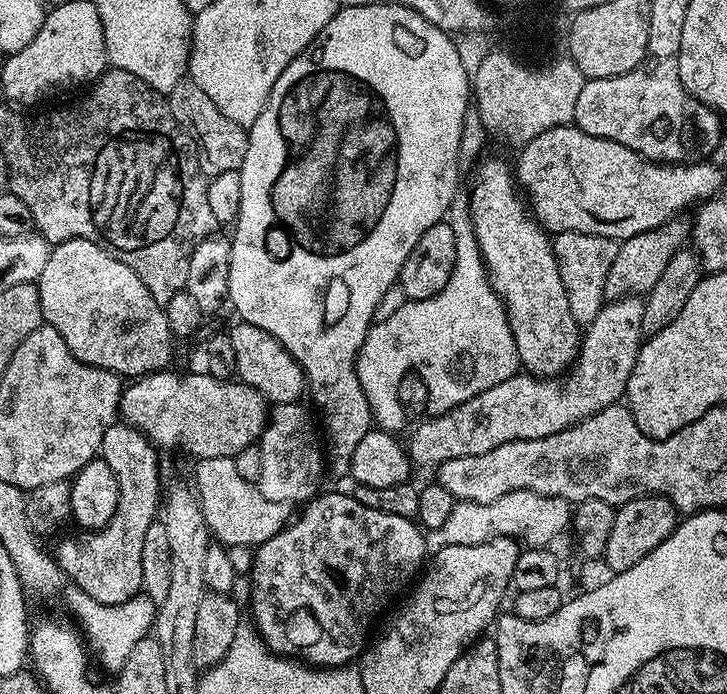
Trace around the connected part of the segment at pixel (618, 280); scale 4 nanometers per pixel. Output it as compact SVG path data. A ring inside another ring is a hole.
M687 215L675 216L654 230L646 230L646 234L634 234L634 238L619 241L620 249L614 254L614 266L610 266L610 274L606 282L605 297L609 301L619 300L621 296L647 294L662 278L662 270L670 263L670 258L678 254L689 243L694 232L694 224Z

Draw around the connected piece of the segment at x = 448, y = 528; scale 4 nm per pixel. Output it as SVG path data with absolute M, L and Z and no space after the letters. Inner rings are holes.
M514 490L494 502L466 502L461 500L450 510L443 526L431 529L426 539L433 553L446 546L474 546L496 536L510 536L529 548L551 545L551 540L570 524L569 501L553 496L543 496L530 490Z

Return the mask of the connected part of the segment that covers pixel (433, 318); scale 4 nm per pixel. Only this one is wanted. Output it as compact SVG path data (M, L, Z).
M460 198L453 203L450 223L456 235L456 261L454 270L450 270L450 282L446 282L446 286L438 294L434 294L434 298L405 299L404 304L391 318L386 318L386 322L373 323L356 359L358 382L372 407L372 419L386 432L399 433L399 428L404 424L404 404L412 400L408 392L400 396L407 380L424 387L424 408L428 411L427 415L433 417L454 410L459 404L465 404L470 398L482 394L482 390L498 386L498 382L506 382L506 378L517 375L522 368L518 346L514 346L514 334L510 330L508 312L488 279L488 271L484 268L484 259L476 235L472 233L472 217L467 199Z

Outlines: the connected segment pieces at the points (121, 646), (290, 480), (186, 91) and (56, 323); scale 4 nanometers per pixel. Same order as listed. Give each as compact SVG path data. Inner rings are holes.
M68 586L68 589L65 590L64 604L76 615L75 623L79 631L86 637L87 647L94 653L95 659L96 656L100 659L99 667L105 673L111 672L111 674L117 674L122 670L134 646L137 646L140 639L153 631L158 607L150 597L143 594L135 596L125 604L106 606L102 602L94 602L90 594L86 594L75 586Z
M300 402L275 405L270 412L270 423L258 441L261 464L259 485L262 494L274 502L286 502L293 506L303 505L321 491L324 456L326 460L325 449L324 452L320 449L321 433L317 425L316 428L312 425L302 405Z
M191 78L180 80L178 86L167 93L166 99L176 121L195 139L201 159L200 168L205 176L211 178L240 169L248 149L247 128L226 118L226 114L222 114L222 110L218 110L218 106L214 106L212 99L203 92L202 86Z
M68 239L55 245L36 285L45 323L62 334L71 353L82 363L110 369L124 378L139 378L151 372L163 371L171 365L169 362L174 354L176 339L169 326L165 307L150 294L134 270L110 255L100 244L89 239Z

